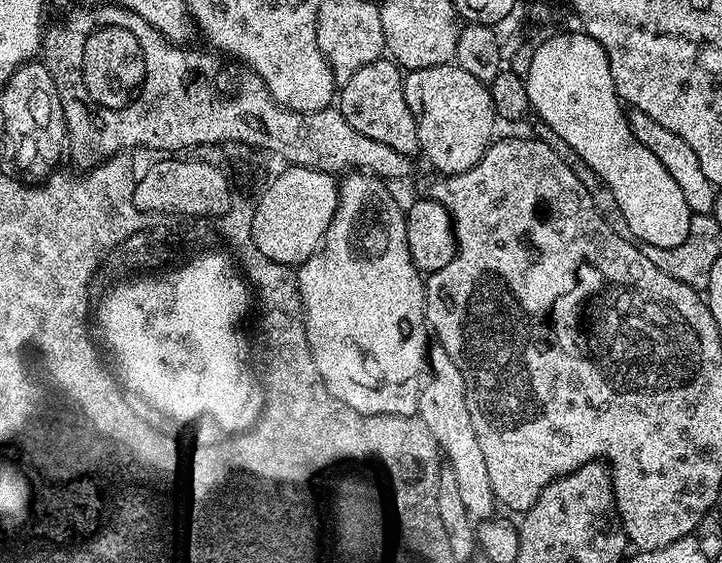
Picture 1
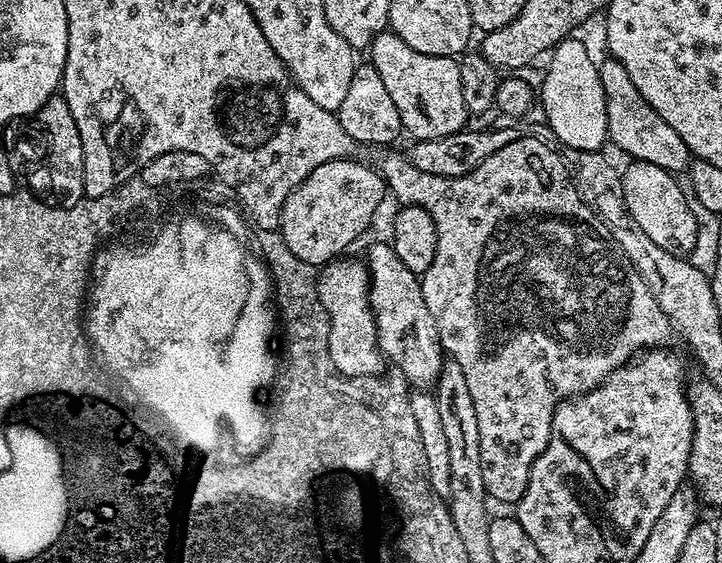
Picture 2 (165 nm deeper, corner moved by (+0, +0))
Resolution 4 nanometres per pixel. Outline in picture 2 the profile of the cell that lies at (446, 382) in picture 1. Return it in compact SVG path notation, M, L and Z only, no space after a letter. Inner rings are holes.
M391 243L372 244L368 248L368 307L376 319L376 342L381 353L386 357L393 369L399 370L409 385L416 390L428 390L435 385L446 359L444 347L438 338L438 326L434 326L434 318L426 307L426 298L422 298L421 277L417 273L406 270L402 266L402 258L394 254Z

